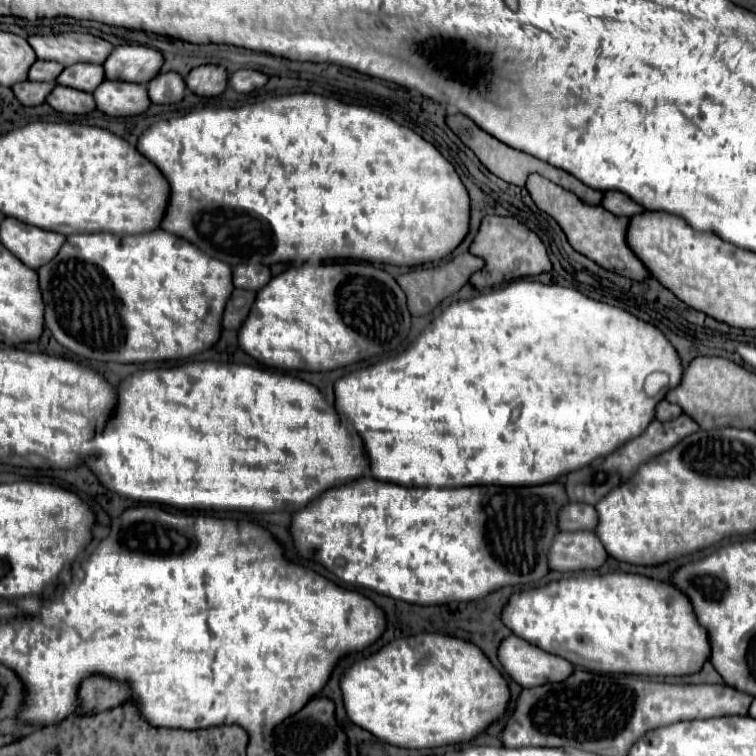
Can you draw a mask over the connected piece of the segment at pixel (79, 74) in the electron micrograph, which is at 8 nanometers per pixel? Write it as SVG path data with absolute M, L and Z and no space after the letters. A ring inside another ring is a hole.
M79 62L73 66L67 66L61 76L57 76L57 84L69 86L75 90L83 92L93 92L101 82L103 82L103 66L99 64L89 64L89 62Z

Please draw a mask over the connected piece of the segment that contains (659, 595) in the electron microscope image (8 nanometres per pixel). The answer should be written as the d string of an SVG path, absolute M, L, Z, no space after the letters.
M577 574L547 582L537 588L519 590L511 594L507 604L503 606L501 620L515 636L521 636L523 640L539 646L549 654L557 654L569 660L573 666L595 672L623 672L639 676L685 676L697 672L709 658L707 634L697 624L689 600L677 588L673 590L669 582L651 580L639 574Z

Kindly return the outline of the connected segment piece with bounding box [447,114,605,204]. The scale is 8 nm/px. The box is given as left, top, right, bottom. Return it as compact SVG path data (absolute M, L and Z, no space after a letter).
M449 114L449 116L447 116L447 124L449 124L451 130L461 138L461 142L463 142L467 148L471 148L471 150L475 152L475 156L481 160L481 164L483 164L491 174L495 174L497 178L501 178L501 180L505 180L505 182L509 182L509 184L525 186L529 174L541 174L541 176L545 176L547 180L551 180L551 182L555 182L555 184L567 188L567 190L573 192L573 194L577 194L577 196L579 196L583 202L587 202L587 204L601 204L601 200L603 200L603 196L605 196L603 192L585 186L581 180L577 180L577 178L571 176L569 172L559 170L559 168L555 168L555 166L551 166L551 164L547 164L547 162L543 162L543 160L537 160L537 158L533 158L533 156L529 156L529 154L525 154L525 152L521 152L521 150L515 150L515 148L511 148L511 146L499 142L497 138L493 138L493 136L487 134L487 132L483 132L473 120L469 120L469 118L463 116L463 114Z

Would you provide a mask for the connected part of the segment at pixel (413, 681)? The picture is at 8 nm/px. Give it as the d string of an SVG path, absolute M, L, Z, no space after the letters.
M415 634L415 640L413 636L391 640L371 656L353 662L341 676L339 688L345 712L353 724L373 732L373 736L393 746L415 750L471 740L501 716L509 702L507 682L485 654L471 642L443 634Z

